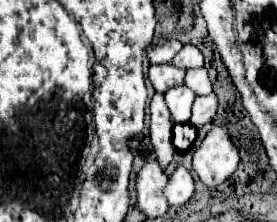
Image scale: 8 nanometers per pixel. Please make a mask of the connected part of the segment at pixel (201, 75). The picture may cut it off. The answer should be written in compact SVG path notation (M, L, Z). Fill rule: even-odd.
M205 67L187 71L187 75L185 75L185 85L187 85L197 97L211 93L211 79L209 79Z

